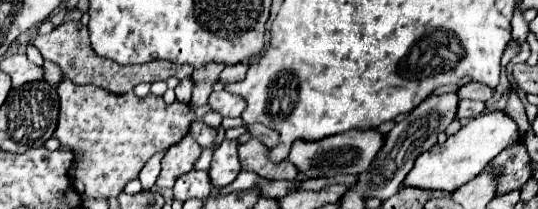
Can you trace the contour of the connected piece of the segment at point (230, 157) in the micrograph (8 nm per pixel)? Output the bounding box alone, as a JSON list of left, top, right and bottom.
[208,141,240,189]

